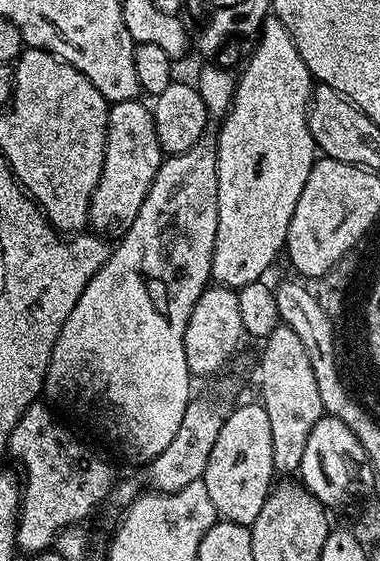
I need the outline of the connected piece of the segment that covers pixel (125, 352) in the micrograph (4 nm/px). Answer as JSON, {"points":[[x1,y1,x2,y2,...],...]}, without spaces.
{"points":[[206,133,198,143,186,152,171,154,163,158,160,169,148,189,148,197,144,197,144,205,140,205,140,213,136,213,136,221,127,229,126,234,117,240,100,270,88,281,84,293,80,293,80,301,72,305,72,313,68,313,68,321,60,329,60,337,56,337,56,345,52,345,52,357,46,370,44,395,47,400,55,399,74,411,83,411,86,415,95,415,102,422,102,427,114,438,114,443,130,459,149,461,154,459,168,445,172,445,172,437,180,429,180,421,184,421,184,413,188,409,192,392,190,382,192,376,188,369,188,361,184,357,184,329,188,329,188,317,192,317,192,309,202,292,211,282,210,266,216,241,216,221,218,220,218,140,213,134]]}

